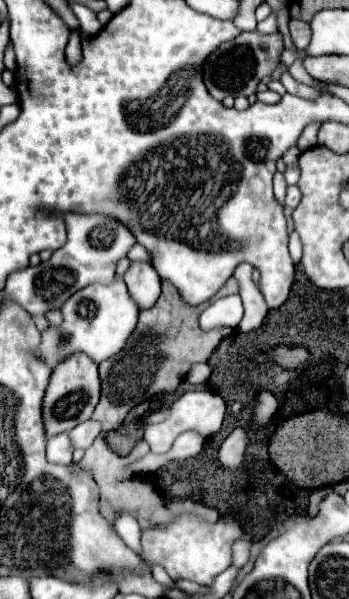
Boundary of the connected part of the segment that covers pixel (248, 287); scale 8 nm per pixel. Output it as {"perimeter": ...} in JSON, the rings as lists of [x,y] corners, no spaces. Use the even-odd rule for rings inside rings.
{"perimeter":[[[241,264],[241,266],[237,266],[237,270],[233,274],[233,278],[239,284],[239,296],[241,296],[244,306],[243,318],[239,322],[239,326],[235,328],[239,334],[247,334],[247,332],[257,330],[263,324],[265,314],[269,310],[263,294],[257,290],[257,286],[251,280],[251,272],[253,272],[253,266]]]}

